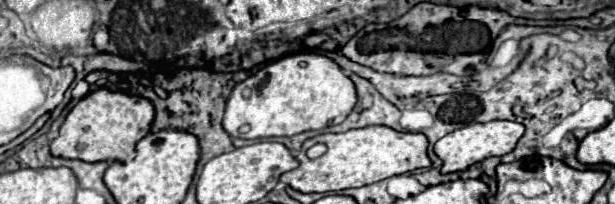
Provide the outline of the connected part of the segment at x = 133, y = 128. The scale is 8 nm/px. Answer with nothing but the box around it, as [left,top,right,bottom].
[51,88,155,162]

